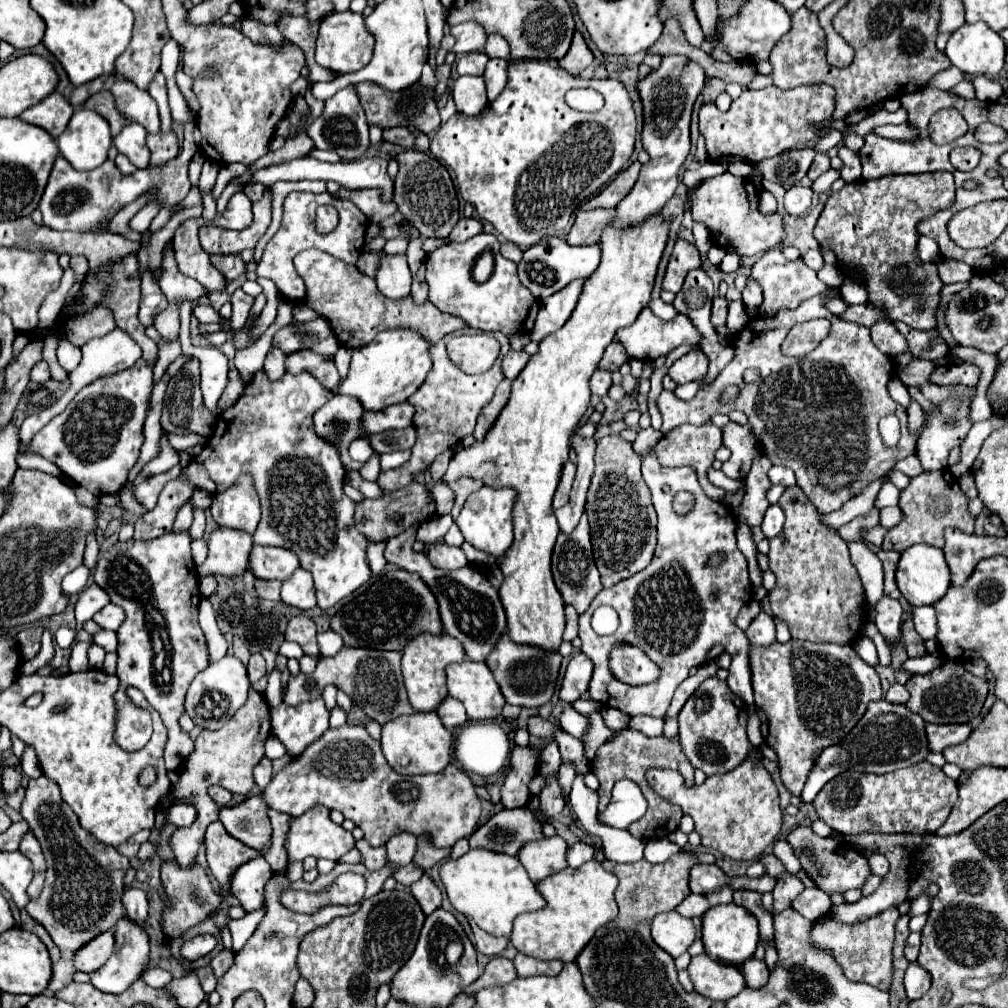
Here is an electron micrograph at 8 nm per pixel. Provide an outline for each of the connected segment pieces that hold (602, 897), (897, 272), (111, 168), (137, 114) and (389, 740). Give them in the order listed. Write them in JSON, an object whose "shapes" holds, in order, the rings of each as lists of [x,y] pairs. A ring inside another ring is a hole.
{"shapes":[[[[591,860],[577,870],[567,868],[549,876],[547,880],[537,884],[537,890],[547,900],[547,908],[517,916],[511,934],[511,944],[521,954],[533,956],[537,960],[561,960],[565,964],[575,962],[579,952],[595,936],[597,928],[617,916],[617,904],[613,896],[615,888],[617,876],[603,870],[601,862],[597,860]]],[[[927,172],[927,174],[891,174],[891,176],[881,176],[881,178],[875,178],[875,180],[855,180],[851,184],[847,184],[843,190],[839,192],[831,192],[829,200],[827,200],[827,206],[823,210],[823,214],[819,216],[817,220],[817,226],[815,226],[815,240],[819,242],[821,248],[827,248],[827,250],[833,250],[835,256],[837,256],[837,268],[839,272],[843,274],[843,278],[851,278],[855,276],[853,270],[859,268],[861,270],[861,278],[863,278],[863,284],[869,292],[869,302],[871,304],[877,304],[877,306],[887,306],[887,316],[889,320],[901,320],[905,322],[907,326],[911,328],[917,328],[917,330],[933,330],[937,328],[937,308],[939,308],[939,302],[941,302],[941,288],[943,288],[943,282],[939,278],[939,272],[937,272],[937,264],[935,262],[921,262],[919,256],[917,256],[917,240],[919,240],[919,232],[917,232],[917,224],[923,220],[923,218],[929,218],[933,214],[937,214],[939,210],[945,210],[953,204],[955,200],[955,182],[953,182],[953,174],[951,172]]],[[[195,122],[185,126],[185,138],[183,138],[183,150],[177,158],[169,160],[161,168],[145,168],[135,170],[133,174],[121,174],[113,160],[103,162],[99,168],[81,172],[75,170],[63,156],[57,156],[47,188],[43,192],[43,198],[39,202],[39,210],[43,214],[43,224],[53,230],[71,230],[71,232],[89,232],[91,228],[99,226],[101,222],[109,220],[113,214],[117,214],[125,204],[133,202],[137,196],[143,194],[143,188],[157,186],[157,198],[163,200],[165,206],[177,206],[179,200],[183,200],[189,194],[189,178],[187,178],[187,166],[193,158],[193,154],[199,150],[201,132]]],[[[117,80],[111,86],[111,94],[115,98],[115,108],[129,120],[145,126],[149,134],[159,132],[159,112],[155,100],[145,90],[137,90],[137,86],[129,80]]],[[[415,712],[411,716],[399,716],[383,724],[381,748],[395,772],[401,774],[431,774],[441,772],[451,762],[453,734],[441,724],[437,712]]]]}

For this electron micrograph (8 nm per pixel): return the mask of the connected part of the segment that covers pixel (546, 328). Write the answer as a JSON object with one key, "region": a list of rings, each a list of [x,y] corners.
{"region":[[[573,280],[567,288],[563,288],[561,292],[557,292],[541,302],[537,322],[531,332],[533,342],[541,342],[545,336],[557,332],[569,320],[571,312],[575,310],[575,304],[579,300],[583,282],[585,280]]]}

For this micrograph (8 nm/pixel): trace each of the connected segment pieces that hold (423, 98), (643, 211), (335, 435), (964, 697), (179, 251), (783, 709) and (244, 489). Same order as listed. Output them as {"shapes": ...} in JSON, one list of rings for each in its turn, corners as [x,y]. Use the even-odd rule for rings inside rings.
{"shapes":[[[[359,82],[359,84],[355,84],[355,92],[359,96],[359,102],[365,110],[369,124],[379,124],[383,128],[415,126],[417,130],[423,130],[425,134],[435,132],[441,124],[439,112],[437,112],[437,106],[435,106],[435,88],[427,88],[421,82],[411,84],[409,88],[405,88],[401,92],[385,92],[385,88],[381,88],[379,84]]],[[[663,56],[661,66],[651,70],[649,76],[637,80],[637,92],[643,102],[643,130],[641,142],[643,150],[651,156],[647,164],[643,164],[639,180],[625,200],[616,208],[615,226],[627,228],[641,224],[641,220],[657,214],[665,202],[673,196],[677,188],[677,176],[687,160],[691,142],[689,142],[689,122],[693,104],[705,84],[703,68],[689,60],[687,56]]],[[[333,396],[325,406],[321,406],[313,414],[313,426],[317,436],[337,444],[341,452],[341,462],[345,470],[359,470],[361,464],[353,462],[349,456],[349,444],[357,438],[369,438],[365,430],[361,430],[361,416],[363,408],[359,400],[349,396]]],[[[947,662],[931,674],[915,674],[909,678],[905,688],[911,694],[905,706],[925,722],[933,724],[967,724],[981,712],[987,698],[987,680],[969,674],[959,662]]],[[[203,217],[191,218],[179,226],[179,230],[173,236],[173,248],[175,248],[175,258],[179,264],[179,270],[191,278],[197,278],[209,292],[215,290],[225,290],[227,282],[223,276],[213,268],[210,263],[210,256],[199,246],[198,229],[206,225]]],[[[795,638],[765,648],[751,644],[749,668],[763,738],[779,756],[783,784],[793,796],[799,796],[817,756],[853,730],[871,700],[881,700],[879,676],[849,644],[817,644]]],[[[243,474],[237,484],[231,484],[225,492],[213,496],[211,504],[213,520],[223,528],[255,532],[261,516],[259,496],[253,488],[253,478]]]]}

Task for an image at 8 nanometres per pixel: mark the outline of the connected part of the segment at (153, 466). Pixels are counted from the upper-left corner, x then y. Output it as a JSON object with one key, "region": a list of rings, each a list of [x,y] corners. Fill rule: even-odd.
{"region":[[[163,434],[161,436],[161,452],[159,452],[159,456],[155,458],[155,460],[151,460],[145,468],[143,468],[143,472],[141,472],[141,476],[135,480],[135,484],[141,484],[147,476],[151,476],[151,474],[161,474],[161,472],[167,472],[169,468],[173,468],[177,462],[179,462],[179,458],[177,458],[177,452],[167,444],[167,438],[165,438],[167,434]]]}

